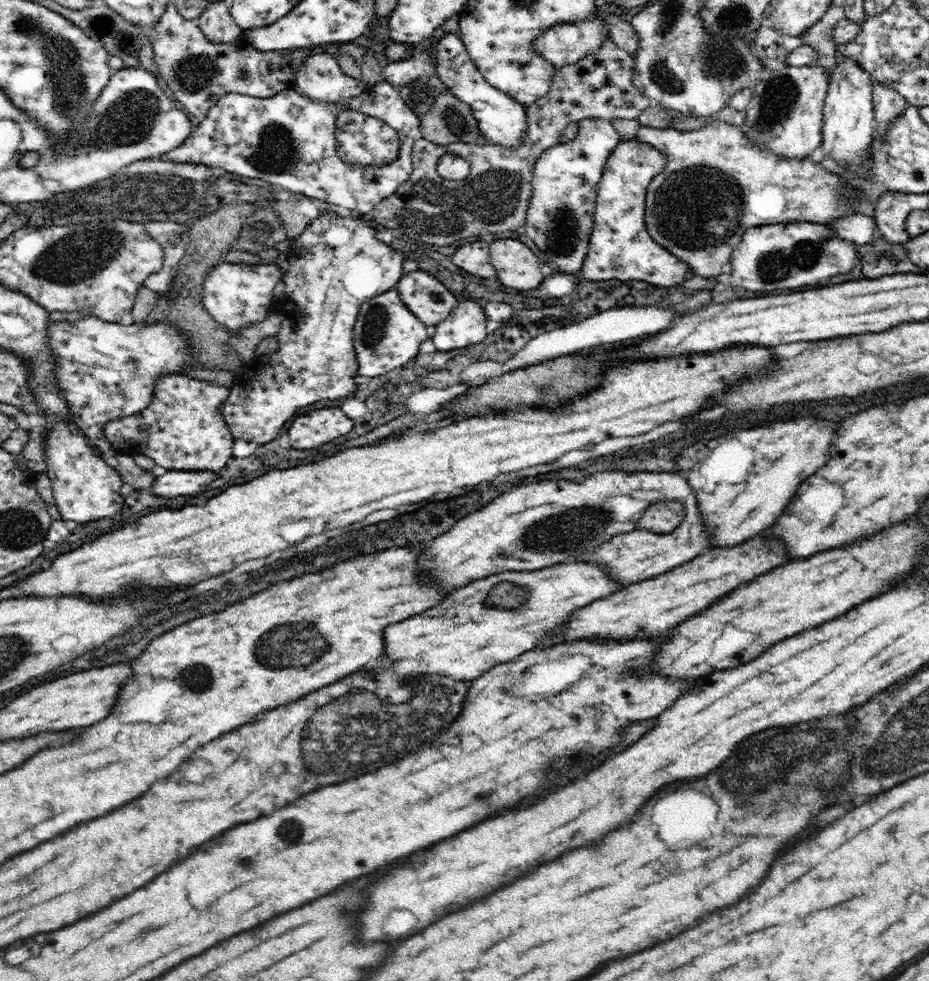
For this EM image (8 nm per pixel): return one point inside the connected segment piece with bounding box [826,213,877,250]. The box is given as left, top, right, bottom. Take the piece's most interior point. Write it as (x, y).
(858, 228)

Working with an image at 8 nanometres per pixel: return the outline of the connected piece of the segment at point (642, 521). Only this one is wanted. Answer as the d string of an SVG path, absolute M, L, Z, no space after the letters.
M674 499L657 500L639 519L640 528L658 534L674 530L684 520L684 506Z

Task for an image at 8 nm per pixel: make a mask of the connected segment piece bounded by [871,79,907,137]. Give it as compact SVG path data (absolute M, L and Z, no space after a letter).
M873 79L871 85L873 86L873 113L876 131L878 132L878 137L882 137L887 134L890 122L902 114L907 102L896 90L888 88Z

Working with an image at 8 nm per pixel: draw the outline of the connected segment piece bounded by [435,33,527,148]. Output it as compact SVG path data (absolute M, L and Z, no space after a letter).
M455 33L443 34L437 45L436 76L446 88L460 101L470 105L473 116L478 121L484 141L500 146L518 146L526 135L526 107L514 100L509 94L494 88L474 64L462 39Z

